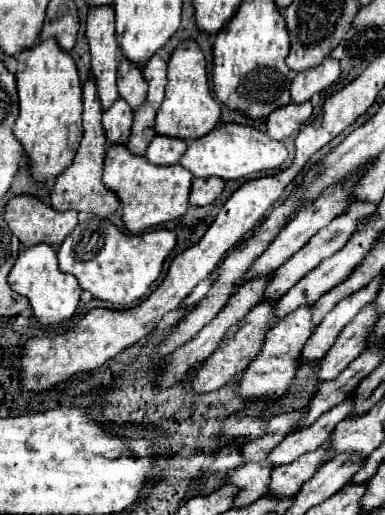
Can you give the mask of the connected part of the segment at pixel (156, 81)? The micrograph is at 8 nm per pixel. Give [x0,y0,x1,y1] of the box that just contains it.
[143,56,167,106]

